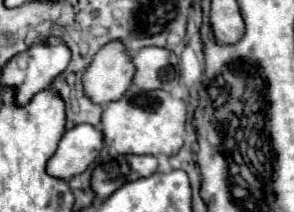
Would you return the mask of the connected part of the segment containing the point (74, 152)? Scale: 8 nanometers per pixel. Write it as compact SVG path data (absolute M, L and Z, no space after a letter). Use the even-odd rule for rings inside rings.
M75 125L73 129L65 131L65 135L59 141L59 147L55 151L55 155L47 161L47 173L55 179L63 179L63 181L71 181L75 175L81 175L99 155L99 151L103 149L103 135L99 129L95 129L93 125Z

